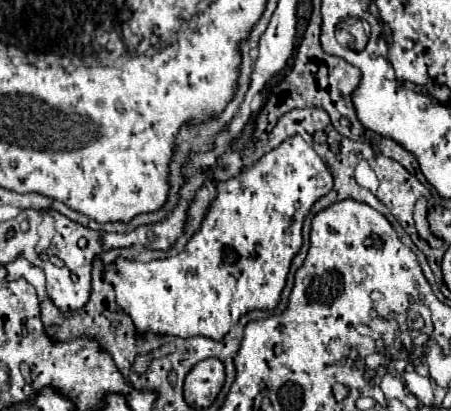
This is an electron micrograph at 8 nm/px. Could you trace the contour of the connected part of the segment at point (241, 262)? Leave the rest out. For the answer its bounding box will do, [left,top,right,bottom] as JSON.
[103,135,333,341]

